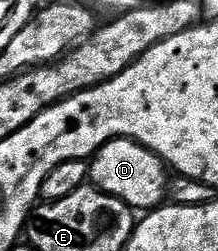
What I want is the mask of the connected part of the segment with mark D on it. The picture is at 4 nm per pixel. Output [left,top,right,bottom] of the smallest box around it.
[89,139,169,213]

